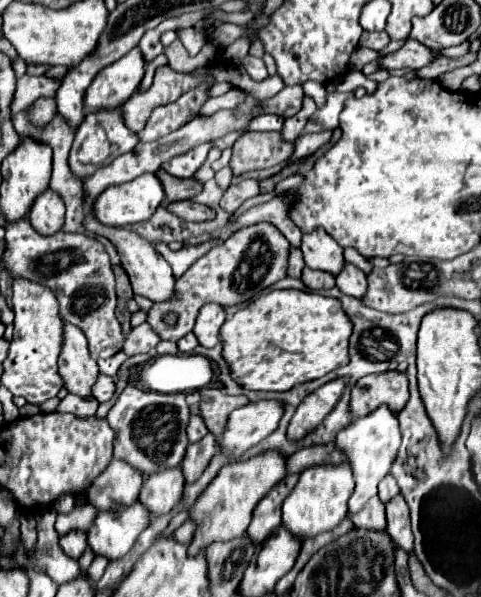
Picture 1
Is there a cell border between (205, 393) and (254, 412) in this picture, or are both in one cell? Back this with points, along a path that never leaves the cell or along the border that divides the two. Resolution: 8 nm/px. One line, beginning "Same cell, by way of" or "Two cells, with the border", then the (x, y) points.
Two cells, with the border (218, 439), (226, 431), (230, 414), (234, 410), (242, 408), (242, 406), (247, 406), (249, 401)

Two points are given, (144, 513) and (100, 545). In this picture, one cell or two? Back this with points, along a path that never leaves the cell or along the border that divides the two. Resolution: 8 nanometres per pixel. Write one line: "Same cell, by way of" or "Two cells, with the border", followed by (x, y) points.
Same cell, by way of (118, 531), (102, 537)

